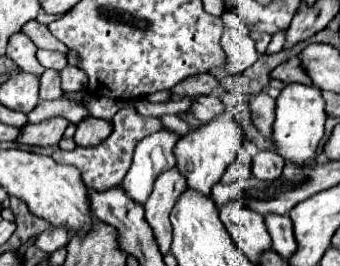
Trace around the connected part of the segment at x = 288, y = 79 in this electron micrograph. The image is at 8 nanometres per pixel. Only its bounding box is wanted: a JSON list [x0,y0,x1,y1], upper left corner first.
[271,57,311,83]

